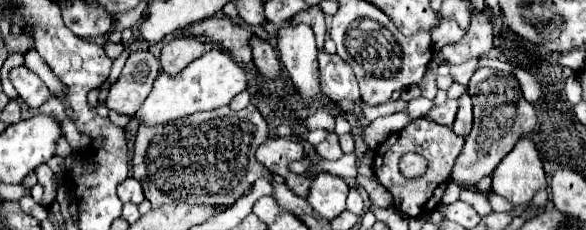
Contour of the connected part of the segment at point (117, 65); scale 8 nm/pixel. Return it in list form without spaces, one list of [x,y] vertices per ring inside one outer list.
[[[126,48],[121,56],[112,62],[111,72],[108,78],[108,81],[111,85],[113,85],[116,79],[118,79],[120,76],[120,73],[122,72],[126,59],[129,57],[129,55],[130,50]]]

